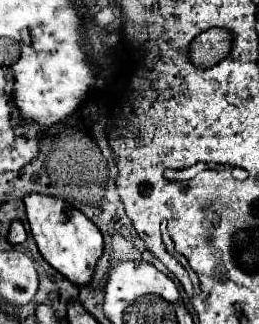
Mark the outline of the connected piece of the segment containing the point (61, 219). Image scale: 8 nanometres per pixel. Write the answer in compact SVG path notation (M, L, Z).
M32 193L24 199L24 205L26 205L32 237L42 257L58 273L64 273L64 277L74 285L80 285L80 287L88 285L94 277L96 263L104 251L100 229L96 229L96 225L88 217L84 217L84 213L78 213L78 209L72 209L70 203L50 195Z

